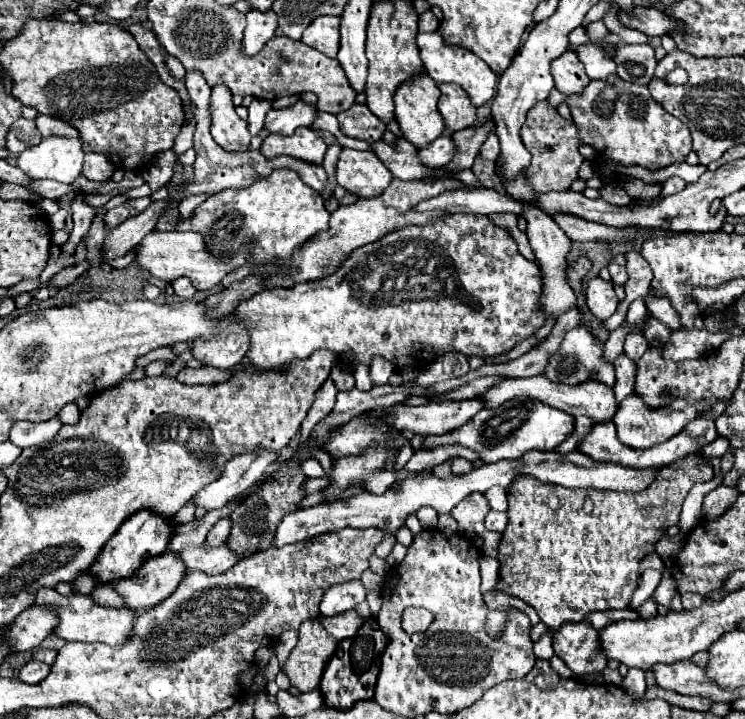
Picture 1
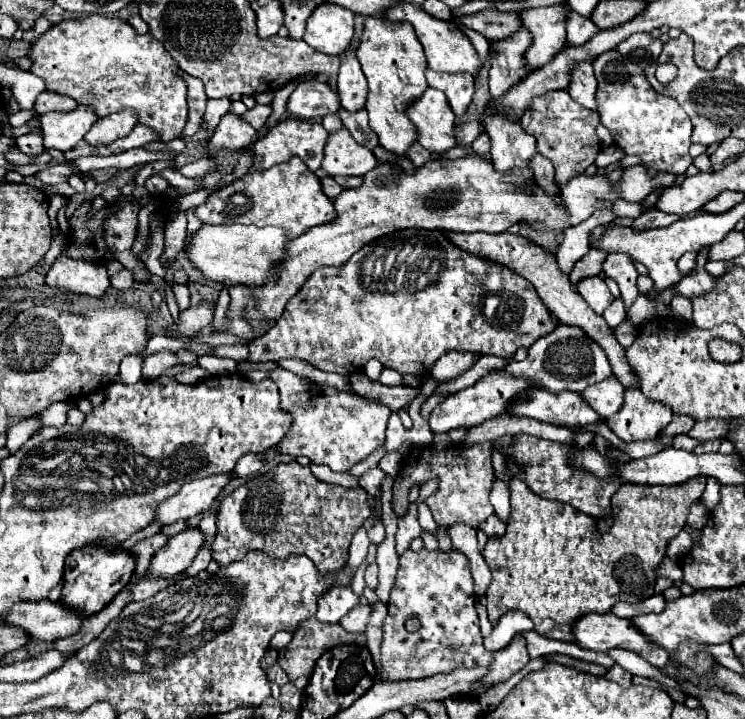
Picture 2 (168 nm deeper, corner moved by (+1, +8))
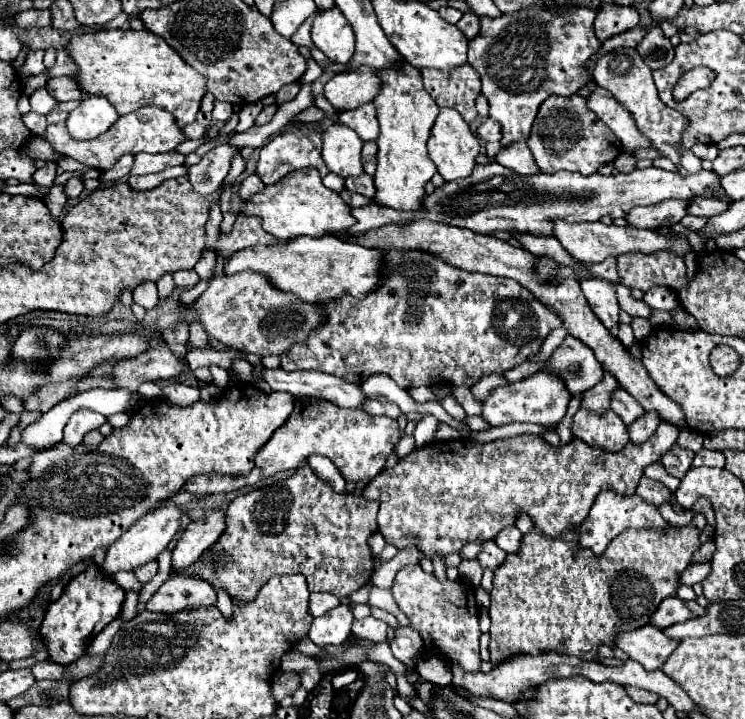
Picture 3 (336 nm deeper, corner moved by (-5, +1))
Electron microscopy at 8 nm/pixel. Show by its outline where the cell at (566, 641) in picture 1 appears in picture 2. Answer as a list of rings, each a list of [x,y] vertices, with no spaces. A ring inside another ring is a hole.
[[[587,614],[585,618],[577,620],[577,624],[573,626],[573,632],[575,632],[577,646],[587,648],[587,650],[595,650],[595,652],[607,652],[611,648],[631,650],[631,652],[637,652],[641,658],[644,658],[653,666],[657,666],[657,668],[665,666],[667,660],[669,660],[669,652],[661,650],[659,646],[653,646],[653,642],[649,642],[637,630],[637,626],[633,626],[633,620],[629,620],[629,618],[619,618],[615,614]]]

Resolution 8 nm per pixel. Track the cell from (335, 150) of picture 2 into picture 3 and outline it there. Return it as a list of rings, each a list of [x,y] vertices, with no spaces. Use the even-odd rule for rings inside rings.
[[[335,123],[323,133],[321,155],[335,175],[343,179],[359,177],[363,173],[361,147],[363,141],[359,139],[357,133],[347,129],[343,123]]]

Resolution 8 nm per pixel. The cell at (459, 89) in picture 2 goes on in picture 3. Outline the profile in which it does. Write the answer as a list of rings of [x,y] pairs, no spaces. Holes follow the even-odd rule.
[[[463,65],[463,69],[451,69],[451,73],[421,69],[421,75],[427,93],[439,107],[457,109],[467,123],[477,117],[475,97],[481,91],[481,79],[471,65]]]

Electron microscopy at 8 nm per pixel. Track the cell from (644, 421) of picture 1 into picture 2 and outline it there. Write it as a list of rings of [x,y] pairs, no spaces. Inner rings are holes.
[[[629,388],[625,392],[625,406],[605,422],[623,442],[637,442],[657,438],[659,430],[663,430],[671,418],[673,412],[669,406],[649,400],[637,388]]]

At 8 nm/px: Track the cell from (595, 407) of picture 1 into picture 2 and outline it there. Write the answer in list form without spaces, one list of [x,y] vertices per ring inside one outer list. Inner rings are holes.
[[[609,376],[605,378],[603,382],[599,384],[593,384],[593,386],[587,386],[581,396],[593,406],[593,410],[603,418],[607,420],[609,416],[613,416],[615,412],[621,410],[623,406],[623,394],[625,394],[625,388],[621,386],[621,382],[617,382],[617,378]]]

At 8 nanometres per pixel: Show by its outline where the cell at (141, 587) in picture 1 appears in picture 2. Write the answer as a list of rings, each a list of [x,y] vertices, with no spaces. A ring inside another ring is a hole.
[[[187,528],[167,540],[167,544],[153,556],[147,578],[175,578],[189,568],[197,556],[205,536],[199,528]]]

